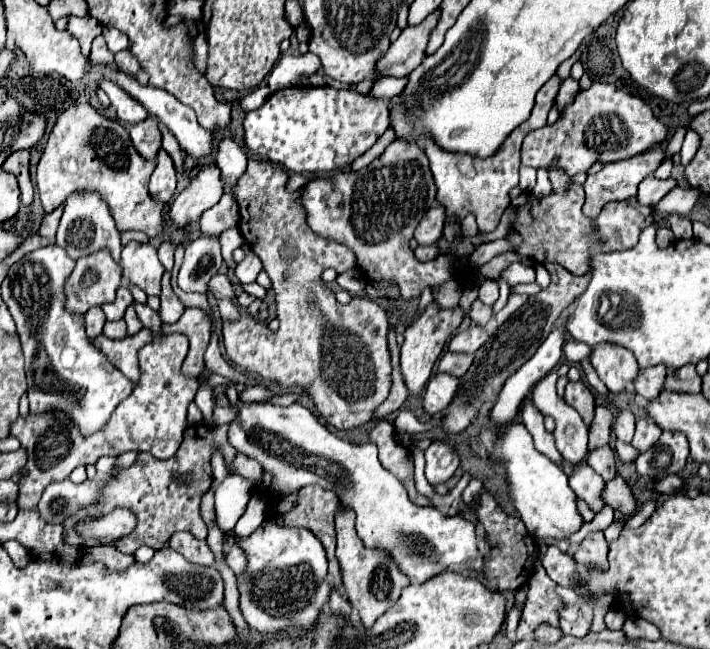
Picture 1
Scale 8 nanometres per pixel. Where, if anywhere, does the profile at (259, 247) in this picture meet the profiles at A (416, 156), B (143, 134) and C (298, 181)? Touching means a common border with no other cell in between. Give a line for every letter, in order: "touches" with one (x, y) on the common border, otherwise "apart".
A: touches (324, 236)
B: apart
C: touches (287, 183)

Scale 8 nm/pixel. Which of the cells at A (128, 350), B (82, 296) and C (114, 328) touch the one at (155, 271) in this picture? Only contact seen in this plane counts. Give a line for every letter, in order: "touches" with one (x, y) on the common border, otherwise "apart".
A: apart
B: touches (122, 270)
C: apart

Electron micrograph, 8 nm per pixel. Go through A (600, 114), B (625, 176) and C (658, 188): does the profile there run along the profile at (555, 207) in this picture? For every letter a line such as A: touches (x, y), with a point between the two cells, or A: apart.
A: touches (560, 167)
B: touches (602, 208)
C: touches (641, 204)

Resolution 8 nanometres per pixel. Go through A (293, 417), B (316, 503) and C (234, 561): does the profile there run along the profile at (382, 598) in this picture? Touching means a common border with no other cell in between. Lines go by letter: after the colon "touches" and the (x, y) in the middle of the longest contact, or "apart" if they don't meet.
A: touches (374, 548)
B: touches (335, 547)
C: apart

